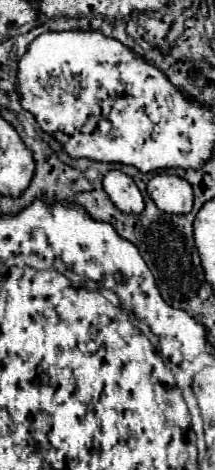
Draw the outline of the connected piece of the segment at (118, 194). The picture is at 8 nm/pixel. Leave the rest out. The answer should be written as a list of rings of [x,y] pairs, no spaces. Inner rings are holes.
[[[111,170],[109,174],[105,174],[103,178],[103,188],[109,194],[109,198],[113,200],[113,204],[121,210],[121,212],[133,212],[139,214],[145,208],[145,200],[143,194],[139,192],[137,184],[133,182],[131,176],[127,176],[121,170]]]

